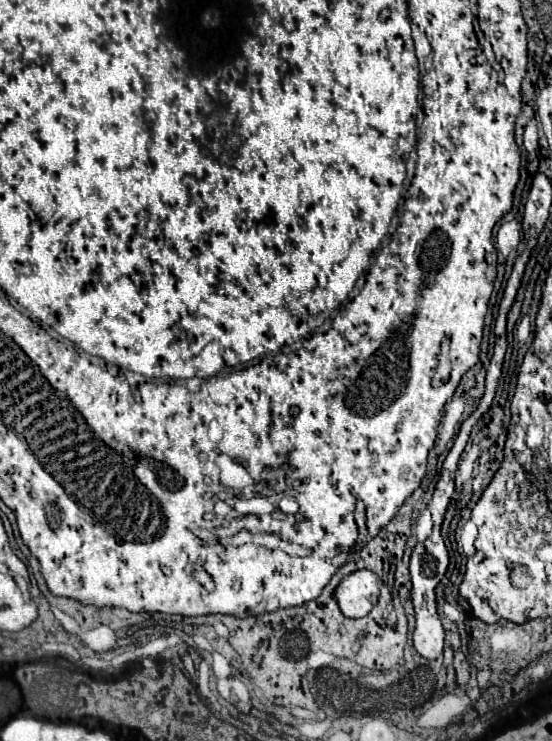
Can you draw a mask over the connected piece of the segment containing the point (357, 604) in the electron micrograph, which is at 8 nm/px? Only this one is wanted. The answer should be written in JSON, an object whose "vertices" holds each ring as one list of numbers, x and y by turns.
{"vertices":[[358,569,350,573,336,589,336,599,342,613,350,619,366,617,376,605,380,595,380,579,368,571]]}

